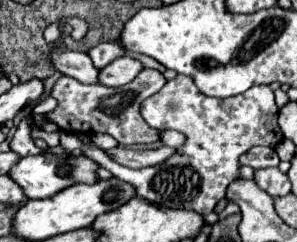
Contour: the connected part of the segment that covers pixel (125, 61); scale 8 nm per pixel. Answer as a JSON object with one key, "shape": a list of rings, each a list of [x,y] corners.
{"shape":[[[128,55],[118,57],[116,61],[112,61],[108,67],[104,67],[100,71],[100,83],[106,87],[120,87],[130,83],[140,71],[144,69],[144,65],[138,59],[132,59]]]}

